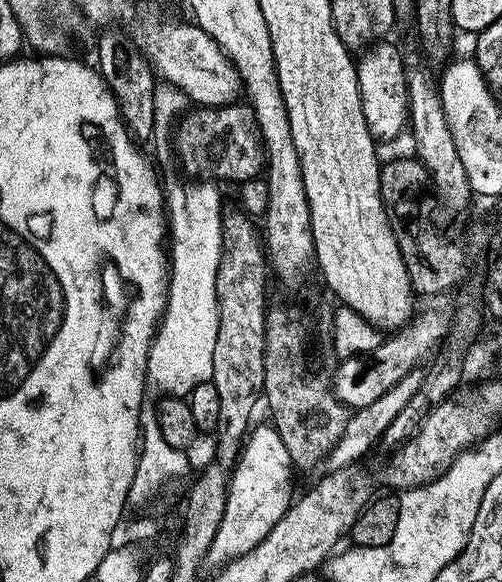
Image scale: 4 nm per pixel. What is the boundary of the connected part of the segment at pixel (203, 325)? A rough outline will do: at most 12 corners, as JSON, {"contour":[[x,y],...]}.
{"contour":[[166,190],[170,277],[148,378],[211,383],[225,253],[220,190]]}

